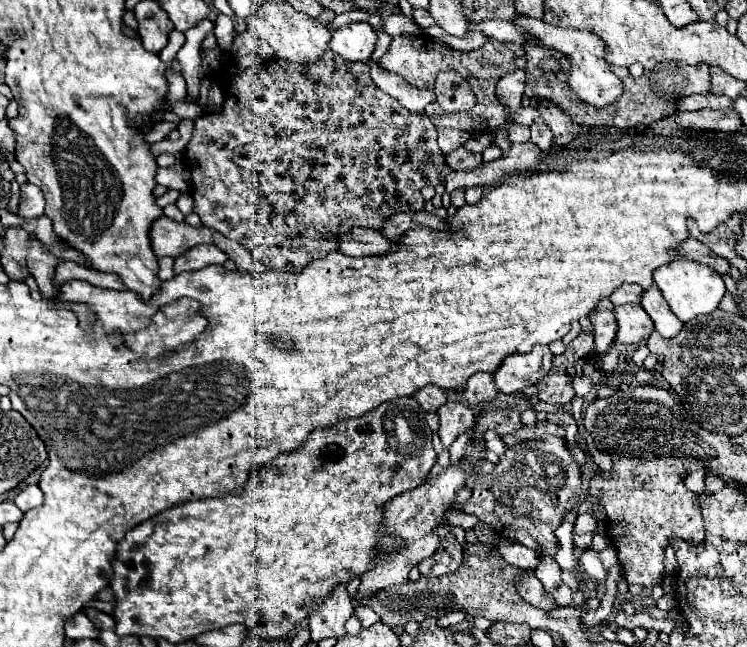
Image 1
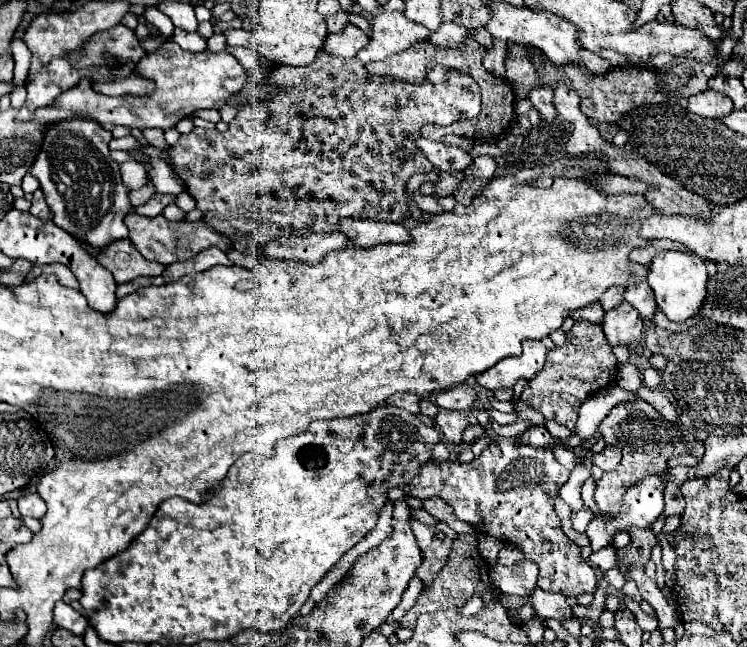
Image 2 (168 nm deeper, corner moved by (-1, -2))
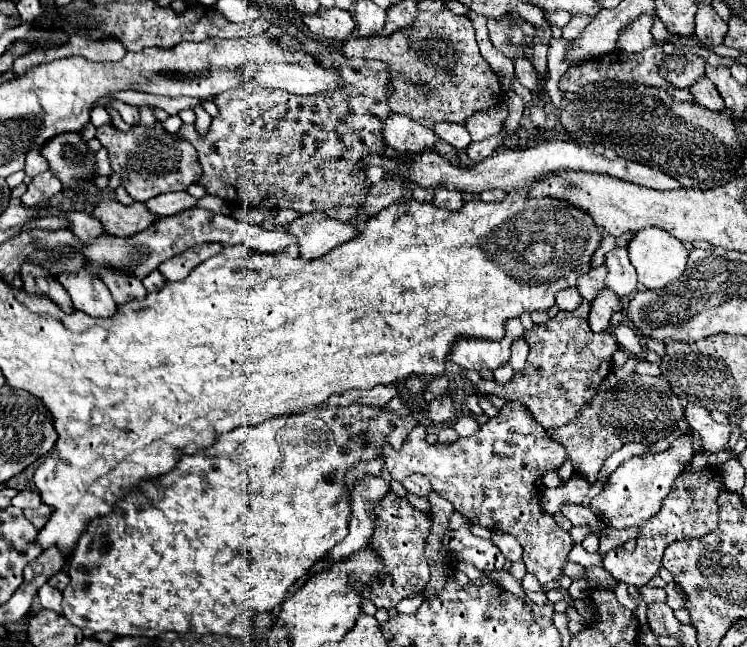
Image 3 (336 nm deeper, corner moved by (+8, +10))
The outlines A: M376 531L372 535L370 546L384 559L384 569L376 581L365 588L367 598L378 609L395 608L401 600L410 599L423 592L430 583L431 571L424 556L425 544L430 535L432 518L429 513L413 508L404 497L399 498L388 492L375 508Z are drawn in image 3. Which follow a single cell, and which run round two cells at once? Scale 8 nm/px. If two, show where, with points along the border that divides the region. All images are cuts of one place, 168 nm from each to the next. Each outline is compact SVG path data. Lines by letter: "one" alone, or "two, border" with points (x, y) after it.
A: one

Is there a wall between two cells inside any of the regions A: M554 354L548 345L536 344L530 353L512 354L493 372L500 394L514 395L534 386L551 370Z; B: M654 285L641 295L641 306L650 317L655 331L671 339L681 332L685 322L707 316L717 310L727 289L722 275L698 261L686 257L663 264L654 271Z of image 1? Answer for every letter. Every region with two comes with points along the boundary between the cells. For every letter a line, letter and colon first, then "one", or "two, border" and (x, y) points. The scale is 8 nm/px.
A: one
B: two, border (654, 285), (671, 311), (684, 322)

